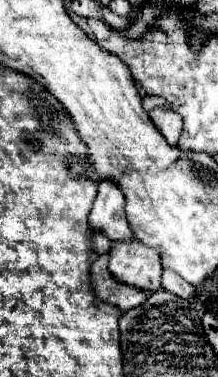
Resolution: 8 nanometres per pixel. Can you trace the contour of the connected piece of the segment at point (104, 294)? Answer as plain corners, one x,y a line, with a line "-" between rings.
106,253
100,255
92,263
90,275
92,275
92,285
94,285
96,295
100,299
104,299
106,303
114,303
122,311
130,311
130,309
142,305
148,299
148,295
152,293
152,291
144,291
144,289
138,289
134,285
126,285
126,283
118,281
108,271
108,255

